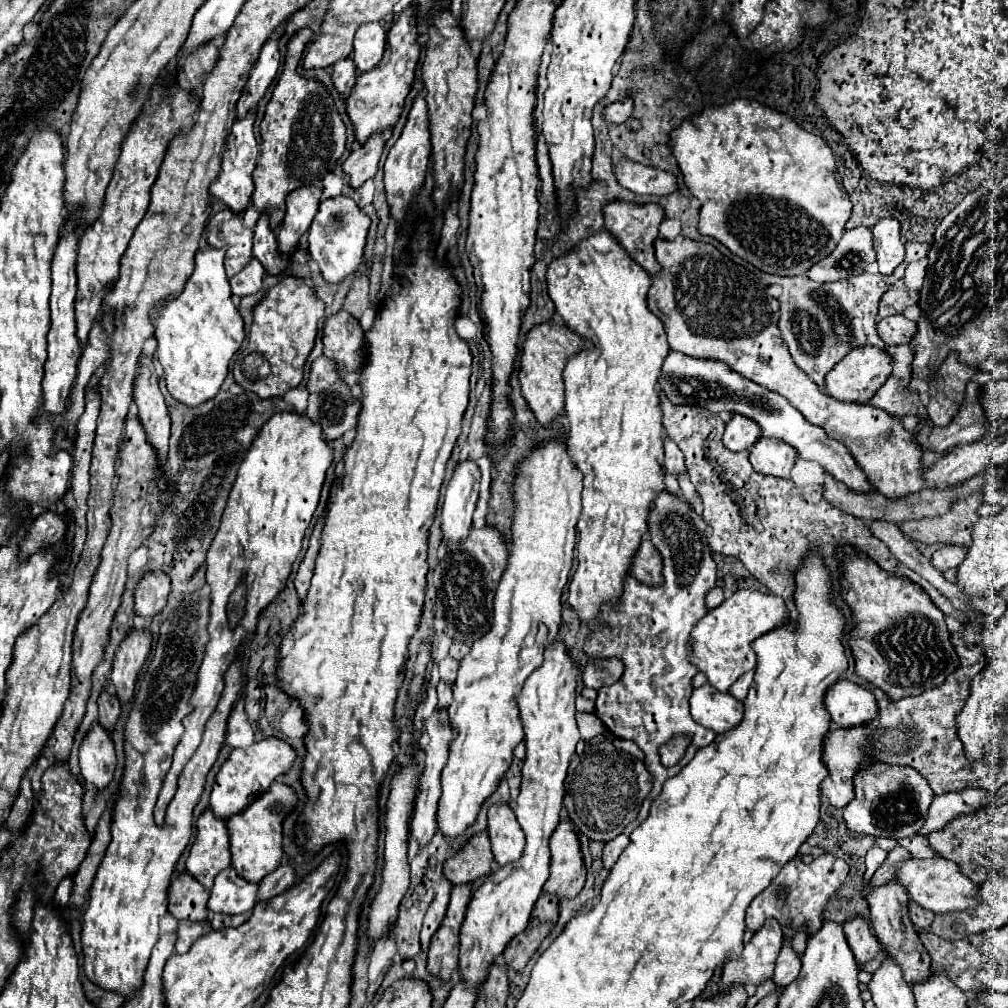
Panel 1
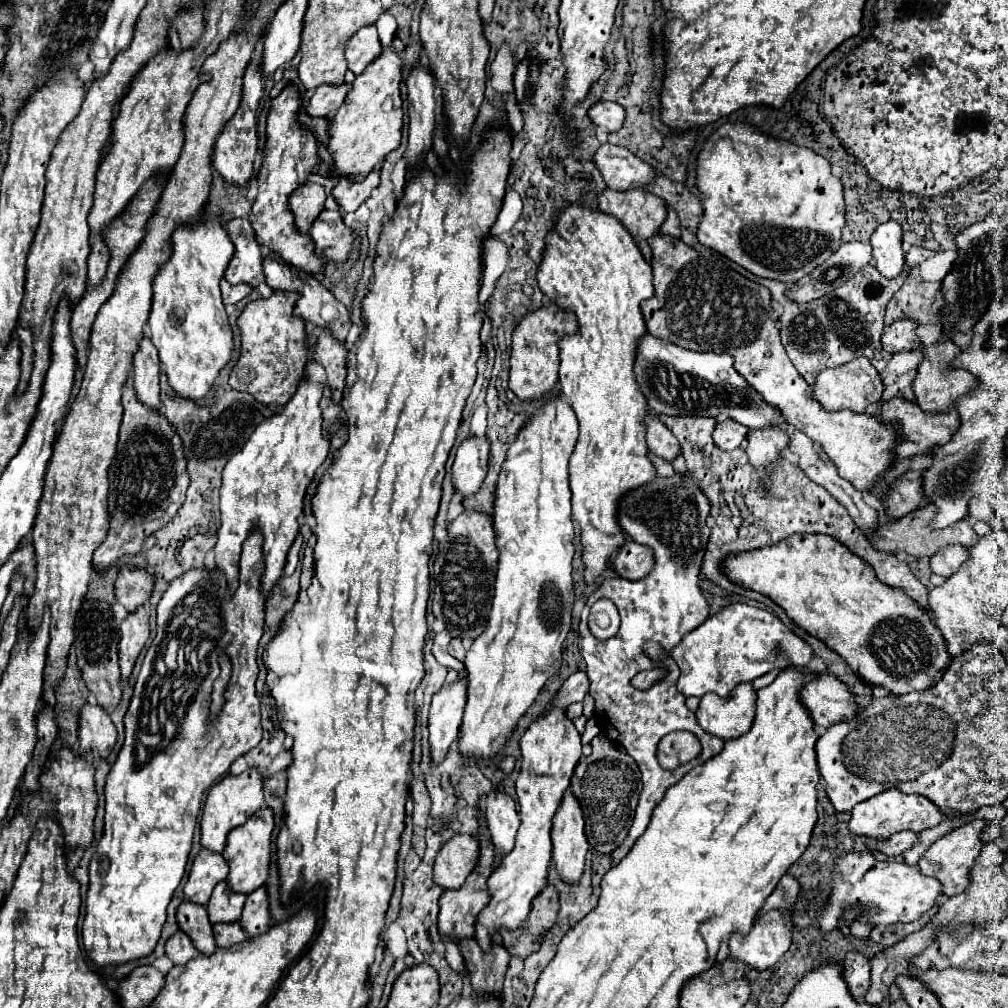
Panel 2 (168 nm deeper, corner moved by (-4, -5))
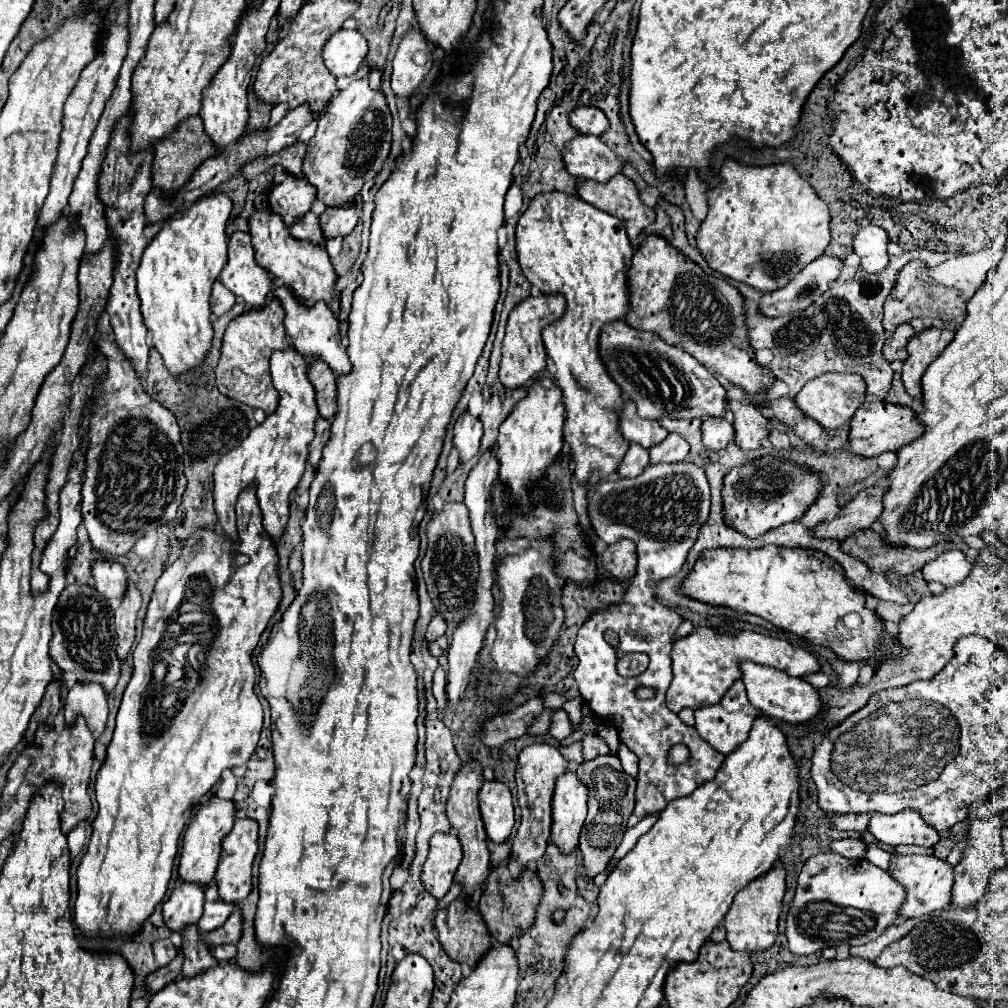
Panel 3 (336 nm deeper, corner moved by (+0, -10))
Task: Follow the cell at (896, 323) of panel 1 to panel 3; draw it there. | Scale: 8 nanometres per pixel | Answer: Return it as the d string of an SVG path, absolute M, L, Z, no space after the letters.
M901 324L897 326L897 330L893 332L893 336L885 342L883 346L883 356L885 360L893 362L893 360L905 360L907 358L907 342L909 338L915 334L915 330L909 324Z

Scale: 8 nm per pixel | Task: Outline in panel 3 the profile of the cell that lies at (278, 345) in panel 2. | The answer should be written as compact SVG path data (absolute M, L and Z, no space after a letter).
M271 300L261 310L249 310L233 318L225 330L221 360L215 368L217 388L221 394L237 402L243 402L251 408L261 408L267 416L273 414L279 404L279 394L273 388L273 382L269 376L269 356L275 350L289 348L283 318L285 318L285 310L281 308L279 300Z

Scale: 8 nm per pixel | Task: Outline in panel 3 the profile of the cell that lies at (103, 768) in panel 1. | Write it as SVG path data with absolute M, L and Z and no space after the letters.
M77 682L65 698L65 722L71 726L75 716L85 716L89 730L99 736L107 722L107 694L97 682Z

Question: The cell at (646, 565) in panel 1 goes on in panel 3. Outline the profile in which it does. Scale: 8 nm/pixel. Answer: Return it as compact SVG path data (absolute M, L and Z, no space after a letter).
M619 540L601 554L603 570L617 582L629 582L635 576L637 552L631 540Z

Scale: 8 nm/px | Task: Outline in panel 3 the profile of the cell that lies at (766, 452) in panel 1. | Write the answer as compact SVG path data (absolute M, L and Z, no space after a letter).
M727 398L727 408L733 414L733 428L735 428L735 444L743 450L757 450L761 442L767 438L767 418L761 410L753 404L737 402Z

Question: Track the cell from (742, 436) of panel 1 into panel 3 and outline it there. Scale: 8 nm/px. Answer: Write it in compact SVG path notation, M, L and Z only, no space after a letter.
M707 418L707 420L703 420L701 432L703 432L703 444L709 450L725 448L735 436L735 430L733 430L733 426L727 418Z

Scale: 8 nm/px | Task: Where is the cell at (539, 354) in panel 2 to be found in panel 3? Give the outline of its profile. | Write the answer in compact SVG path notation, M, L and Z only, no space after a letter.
M561 294L529 296L511 310L501 348L501 364L499 364L501 384L505 384L507 388L517 388L537 378L537 374L545 368L545 348L541 340L541 330L545 328L545 324L561 318L563 310L565 310L565 300Z

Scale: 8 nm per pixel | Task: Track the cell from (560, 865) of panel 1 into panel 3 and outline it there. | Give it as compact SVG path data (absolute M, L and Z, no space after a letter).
M567 770L555 780L553 796L553 826L551 840L561 844L561 852L577 848L579 832L587 816L587 786L581 784L573 770Z

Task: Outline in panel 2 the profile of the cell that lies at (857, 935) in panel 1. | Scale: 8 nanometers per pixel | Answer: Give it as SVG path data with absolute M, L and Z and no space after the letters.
M849 951L845 955L845 981L849 983L849 991L853 991L853 997L865 999L865 993L871 985L871 965L867 955L859 951Z

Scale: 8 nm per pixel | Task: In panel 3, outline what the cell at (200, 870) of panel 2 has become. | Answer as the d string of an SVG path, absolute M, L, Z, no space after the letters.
M181 884L163 904L163 920L167 928L175 934L181 934L187 926L197 924L203 912L203 886L199 884Z

